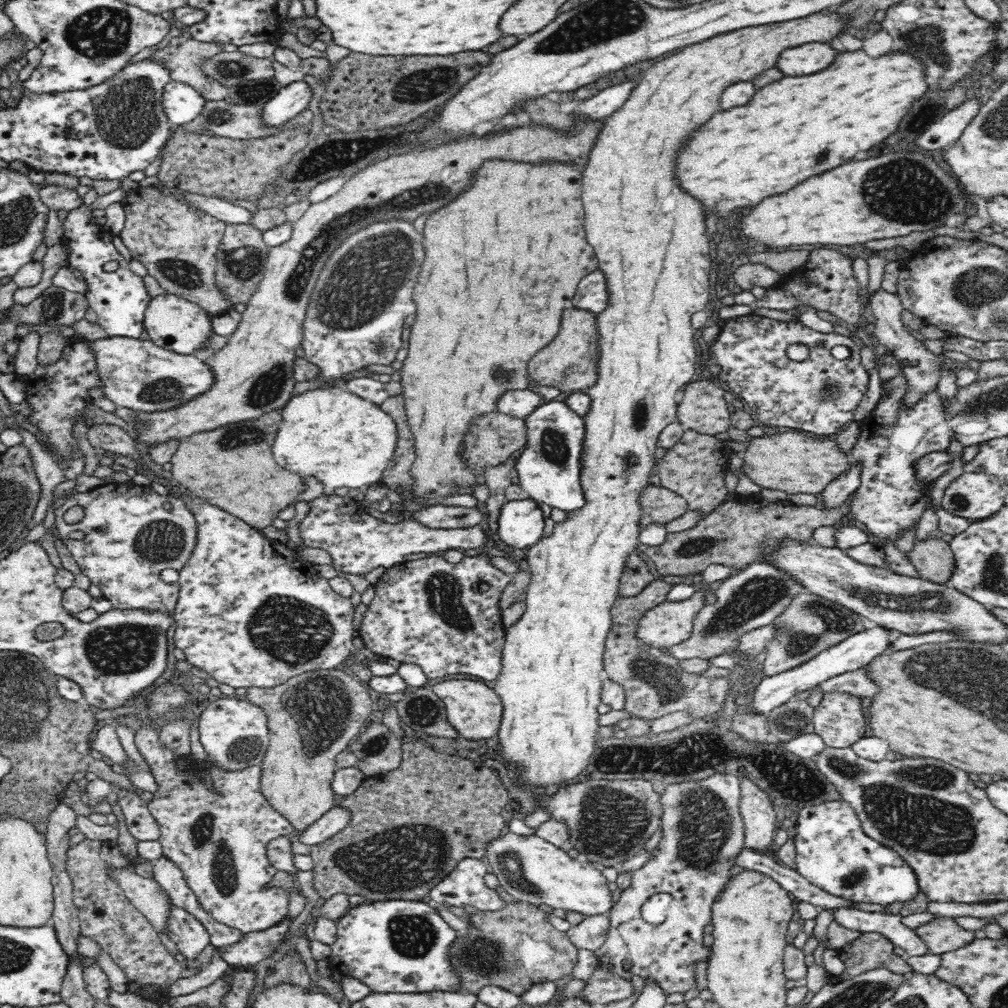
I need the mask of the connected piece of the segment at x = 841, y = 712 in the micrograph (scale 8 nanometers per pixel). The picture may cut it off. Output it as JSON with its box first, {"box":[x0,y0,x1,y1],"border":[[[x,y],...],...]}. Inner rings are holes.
{"box":[814,692,867,748],"border":[[[831,692],[814,709],[815,734],[825,741],[827,747],[849,748],[864,738],[867,723],[860,699],[844,692]]]}

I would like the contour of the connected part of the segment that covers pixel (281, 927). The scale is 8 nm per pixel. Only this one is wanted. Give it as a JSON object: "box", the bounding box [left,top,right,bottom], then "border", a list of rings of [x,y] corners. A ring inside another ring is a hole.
{"box":[221,920,290,966],"border":[[[282,920],[264,932],[244,933],[244,940],[221,950],[221,956],[230,966],[250,966],[262,958],[272,956],[280,946],[283,934],[288,930],[290,920]]]}

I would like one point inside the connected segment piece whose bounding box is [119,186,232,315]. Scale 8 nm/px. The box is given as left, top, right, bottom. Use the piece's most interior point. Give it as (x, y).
(177, 244)

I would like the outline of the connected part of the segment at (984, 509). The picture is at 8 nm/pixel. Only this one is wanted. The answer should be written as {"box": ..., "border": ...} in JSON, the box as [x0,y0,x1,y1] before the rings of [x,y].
{"box":[941,471,1005,521],"border":[[[965,471],[944,488],[941,510],[970,521],[981,521],[1005,505],[1004,489],[997,477]]]}

